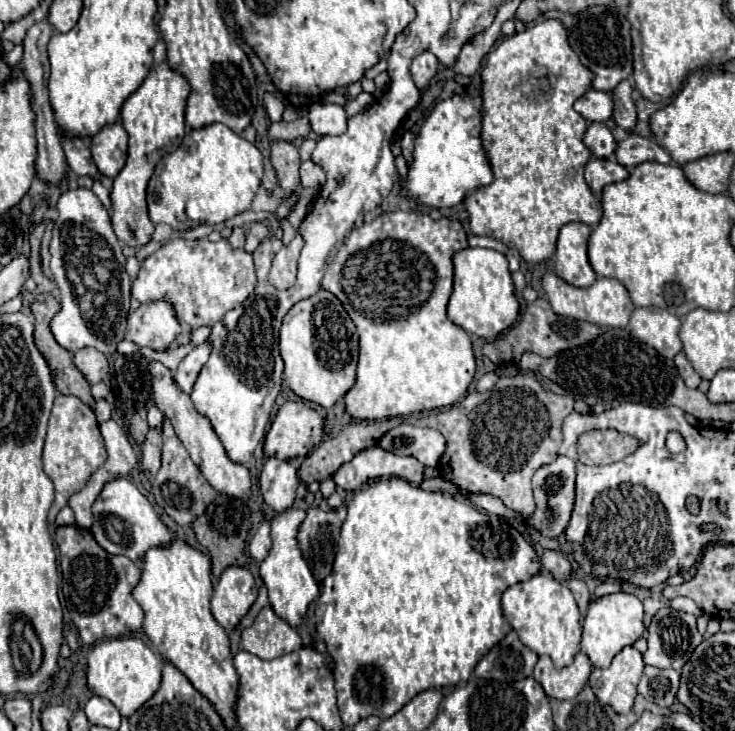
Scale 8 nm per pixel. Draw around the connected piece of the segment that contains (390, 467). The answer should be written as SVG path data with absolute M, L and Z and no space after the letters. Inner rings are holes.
M374 445L370 449L364 449L358 453L352 461L342 465L334 473L336 487L342 487L346 491L354 491L362 487L368 479L378 479L378 477L402 477L410 483L414 483L414 457L400 457L394 455L380 445Z

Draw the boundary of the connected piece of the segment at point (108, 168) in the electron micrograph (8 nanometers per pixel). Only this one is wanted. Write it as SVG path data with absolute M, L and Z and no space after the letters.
M122 123L106 125L92 139L92 159L104 177L114 179L128 157L128 133Z

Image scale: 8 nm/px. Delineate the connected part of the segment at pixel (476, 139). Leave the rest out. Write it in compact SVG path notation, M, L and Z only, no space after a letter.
M470 91L436 103L416 137L414 163L408 171L408 193L412 199L428 207L446 209L462 203L466 193L494 181L482 147L482 107L482 95Z

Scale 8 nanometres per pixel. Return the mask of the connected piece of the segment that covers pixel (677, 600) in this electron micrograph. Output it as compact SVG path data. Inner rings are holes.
M674 597L674 599L672 599L672 609L684 611L693 615L700 614L700 609L696 603L694 603L692 599L688 599L688 597Z

